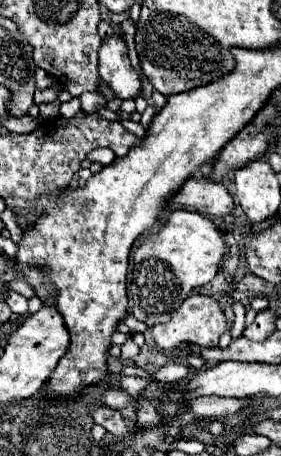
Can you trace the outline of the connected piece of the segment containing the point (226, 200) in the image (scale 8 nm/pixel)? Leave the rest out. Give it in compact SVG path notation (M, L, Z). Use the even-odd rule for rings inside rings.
M190 178L170 202L214 218L224 218L234 212L234 200L224 184L196 178Z

